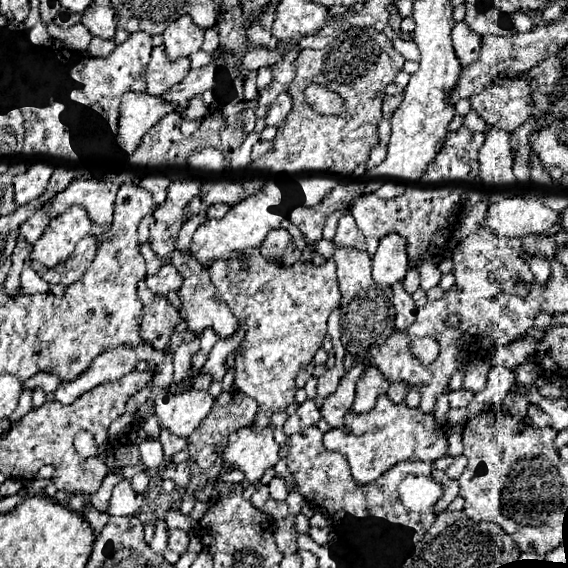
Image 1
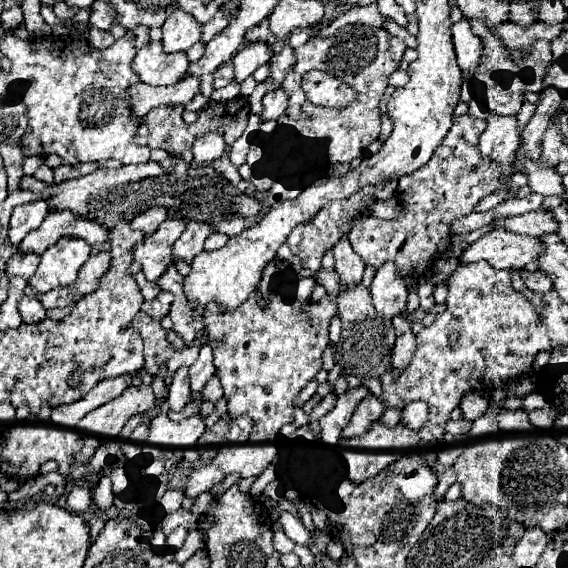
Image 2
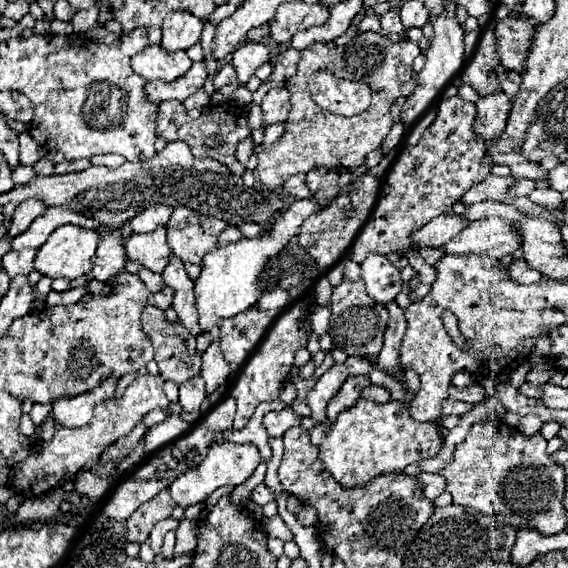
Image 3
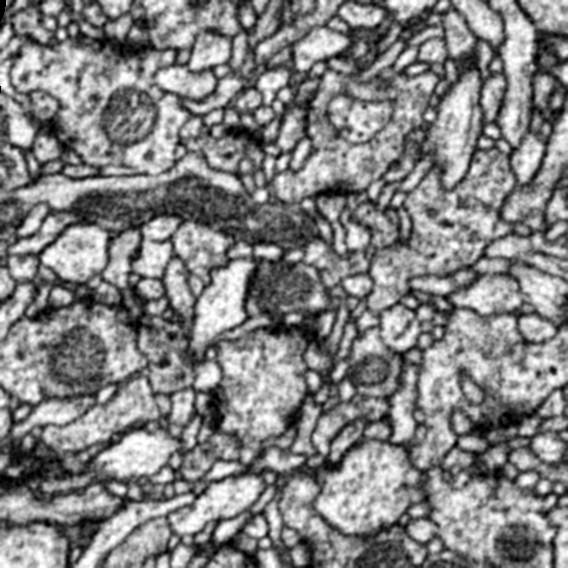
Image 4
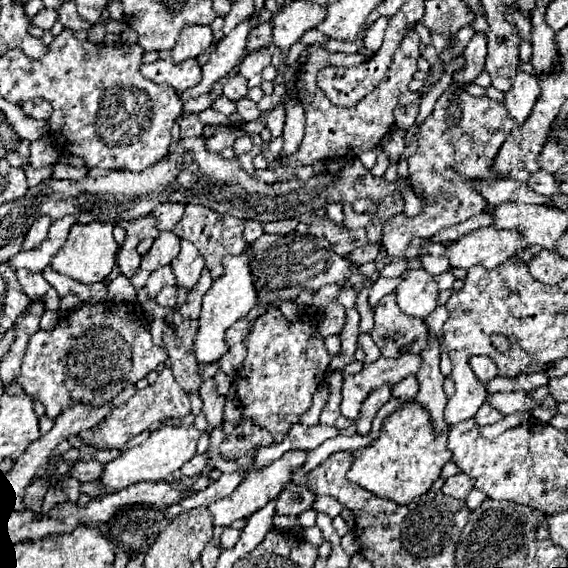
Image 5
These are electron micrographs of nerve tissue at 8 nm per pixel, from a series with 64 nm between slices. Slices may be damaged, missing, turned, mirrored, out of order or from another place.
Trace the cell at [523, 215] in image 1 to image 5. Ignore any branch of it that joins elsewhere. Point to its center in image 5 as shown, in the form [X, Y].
[488, 248]

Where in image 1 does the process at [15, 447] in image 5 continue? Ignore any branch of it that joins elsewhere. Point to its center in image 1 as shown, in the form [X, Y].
[6, 390]

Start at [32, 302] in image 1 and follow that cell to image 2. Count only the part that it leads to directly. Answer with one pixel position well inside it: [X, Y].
[51, 363]

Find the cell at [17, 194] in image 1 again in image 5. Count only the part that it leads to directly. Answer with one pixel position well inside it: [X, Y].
[37, 235]

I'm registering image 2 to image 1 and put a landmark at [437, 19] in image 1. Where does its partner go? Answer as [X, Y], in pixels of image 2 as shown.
[438, 13]

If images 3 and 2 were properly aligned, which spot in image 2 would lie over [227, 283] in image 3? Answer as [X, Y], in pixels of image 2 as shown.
[217, 283]

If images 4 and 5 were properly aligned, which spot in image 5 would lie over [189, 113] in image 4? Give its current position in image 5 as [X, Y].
[180, 102]

